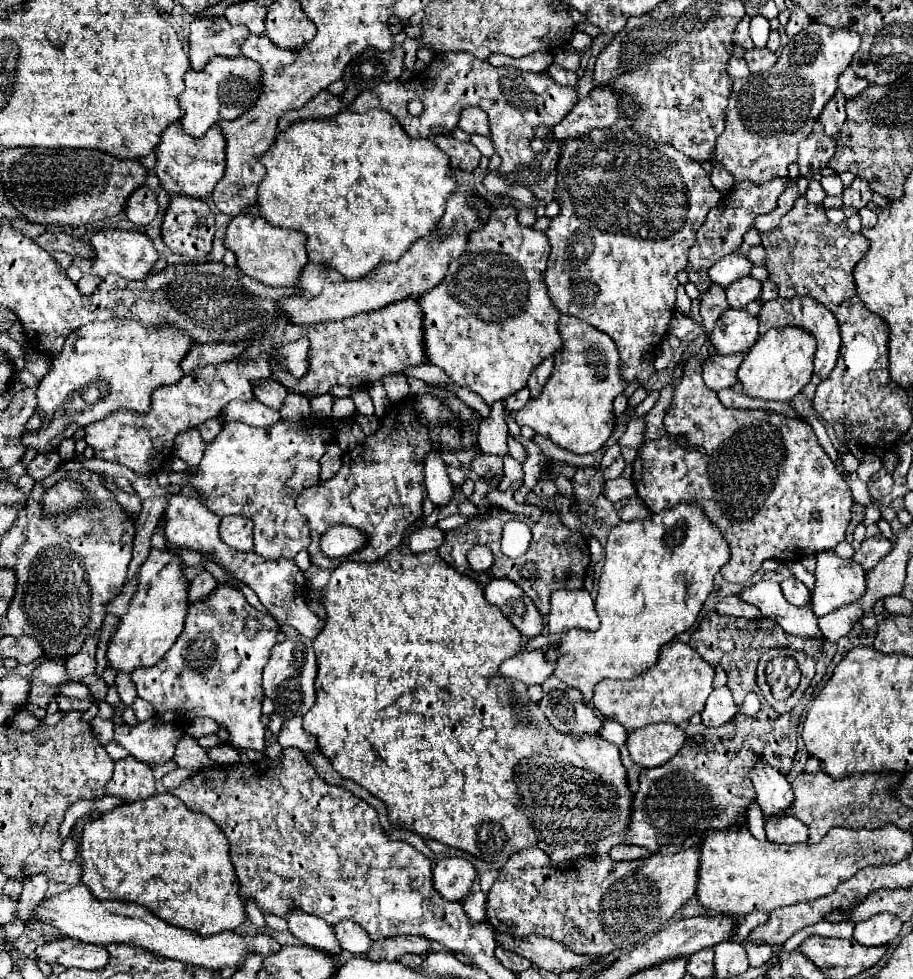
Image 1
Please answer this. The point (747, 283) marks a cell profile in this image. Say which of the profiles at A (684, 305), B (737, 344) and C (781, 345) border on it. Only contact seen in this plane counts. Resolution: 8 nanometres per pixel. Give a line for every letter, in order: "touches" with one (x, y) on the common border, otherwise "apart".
A: apart
B: touches (737, 308)
C: apart

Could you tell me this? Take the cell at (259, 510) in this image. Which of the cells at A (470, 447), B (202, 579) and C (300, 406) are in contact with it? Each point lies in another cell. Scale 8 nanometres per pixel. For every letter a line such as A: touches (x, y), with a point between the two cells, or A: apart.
A: touches (303, 514)
B: apart
C: touches (294, 420)

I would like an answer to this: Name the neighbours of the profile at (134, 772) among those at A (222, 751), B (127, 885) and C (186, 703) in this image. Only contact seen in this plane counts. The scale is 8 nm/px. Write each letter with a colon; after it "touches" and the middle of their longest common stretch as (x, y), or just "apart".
A: apart
B: touches (140, 799)
C: apart

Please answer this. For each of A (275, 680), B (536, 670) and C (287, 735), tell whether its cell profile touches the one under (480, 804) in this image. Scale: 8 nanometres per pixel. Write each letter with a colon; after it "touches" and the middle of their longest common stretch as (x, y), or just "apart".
A: touches (315, 678)
B: touches (508, 675)
C: touches (309, 733)

